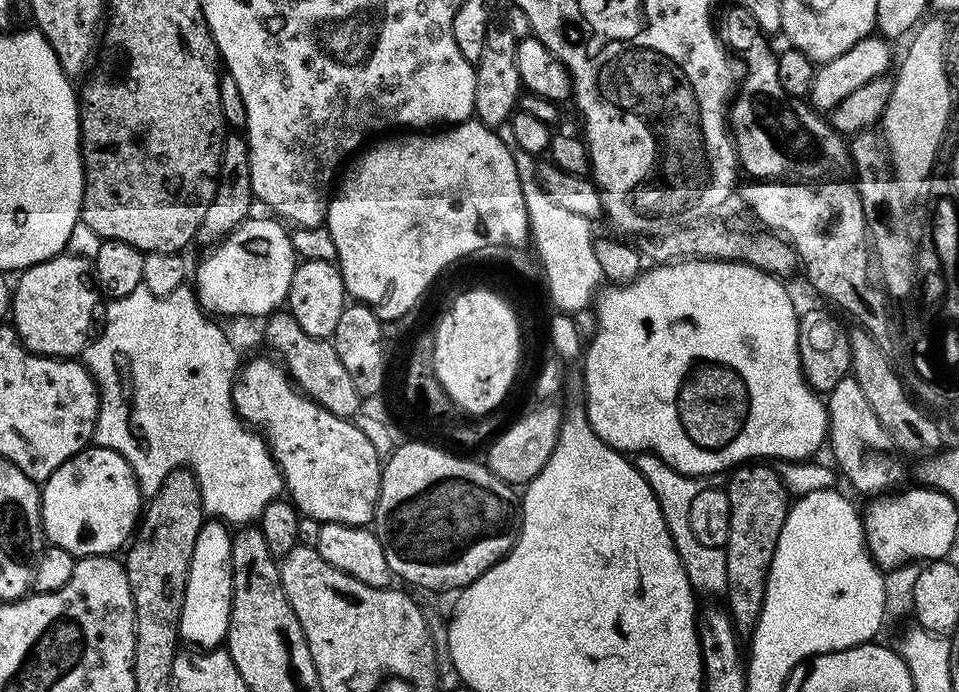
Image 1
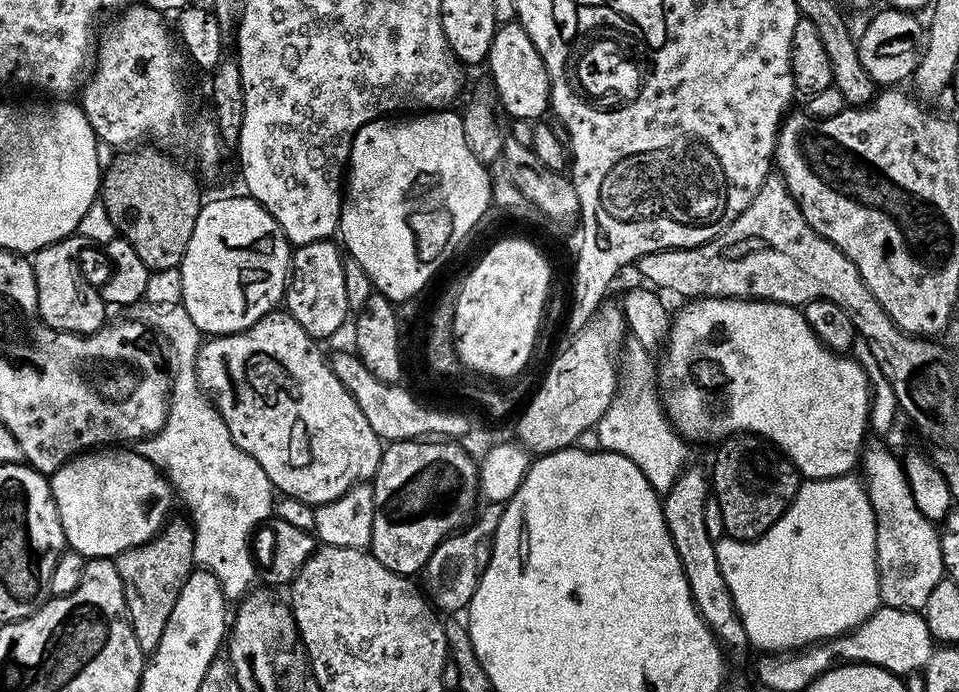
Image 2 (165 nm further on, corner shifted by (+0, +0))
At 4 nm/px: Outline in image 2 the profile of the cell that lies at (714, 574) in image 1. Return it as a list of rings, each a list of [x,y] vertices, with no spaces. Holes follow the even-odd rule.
[[[630,332],[624,337],[621,351],[618,370],[621,383],[626,383],[626,388],[617,391],[617,397],[596,424],[599,444],[603,451],[630,458],[642,470],[652,488],[665,492],[677,480],[685,465],[683,456],[686,442],[673,427],[657,388],[655,390],[652,386],[656,378],[656,366],[650,354],[651,349],[641,342],[637,333]]]

